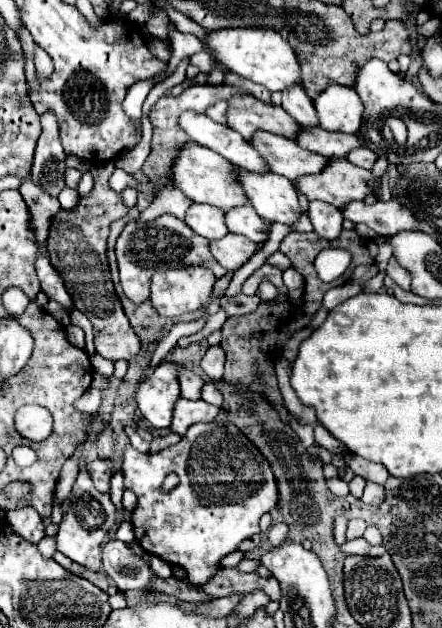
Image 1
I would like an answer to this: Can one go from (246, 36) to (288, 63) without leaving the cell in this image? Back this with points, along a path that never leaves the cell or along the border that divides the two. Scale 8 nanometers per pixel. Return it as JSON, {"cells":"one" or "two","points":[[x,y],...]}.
{"cells":"one","points":[[267,52]]}

